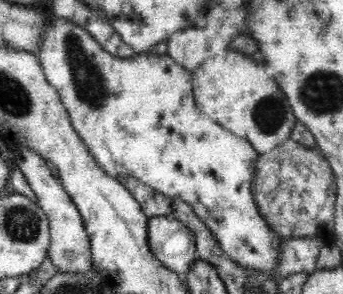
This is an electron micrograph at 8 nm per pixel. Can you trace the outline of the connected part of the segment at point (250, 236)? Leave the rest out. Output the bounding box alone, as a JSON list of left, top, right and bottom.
[35,16,283,273]

